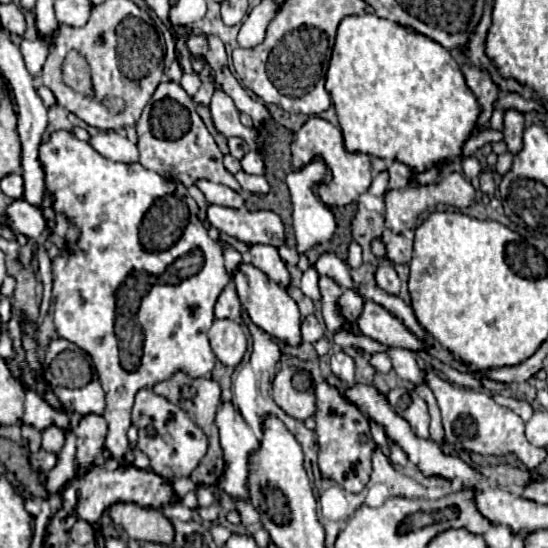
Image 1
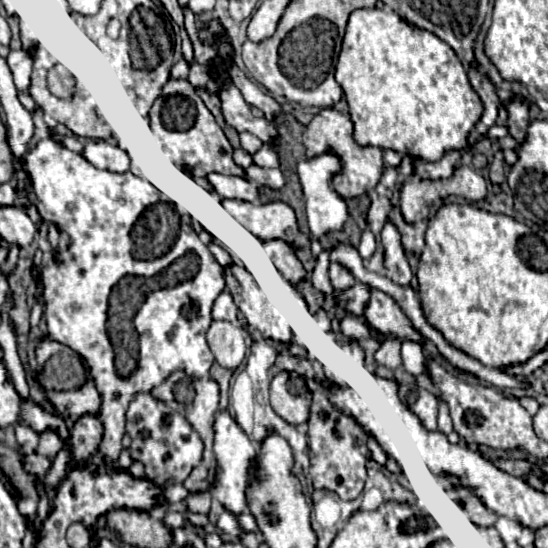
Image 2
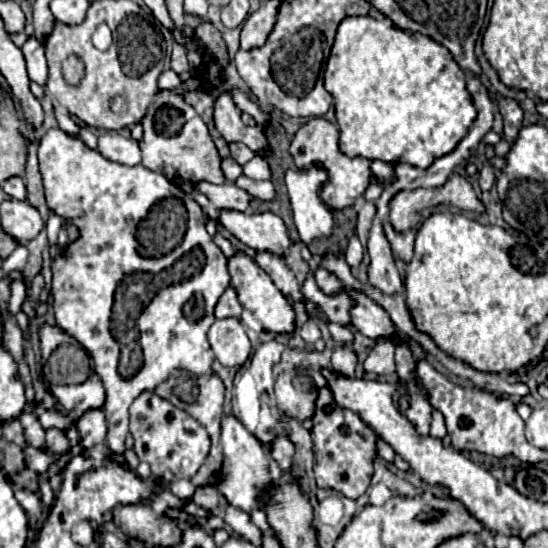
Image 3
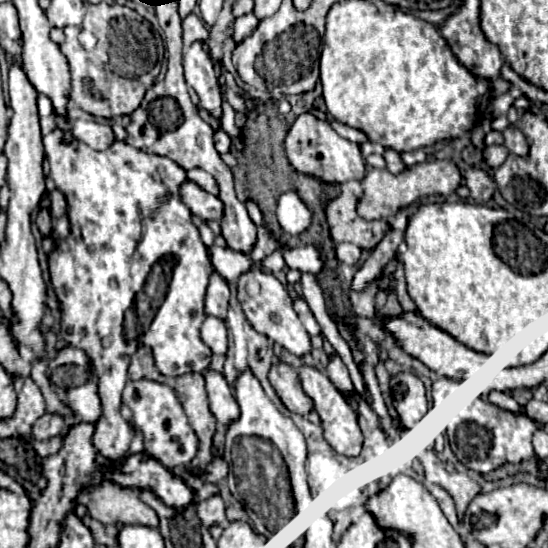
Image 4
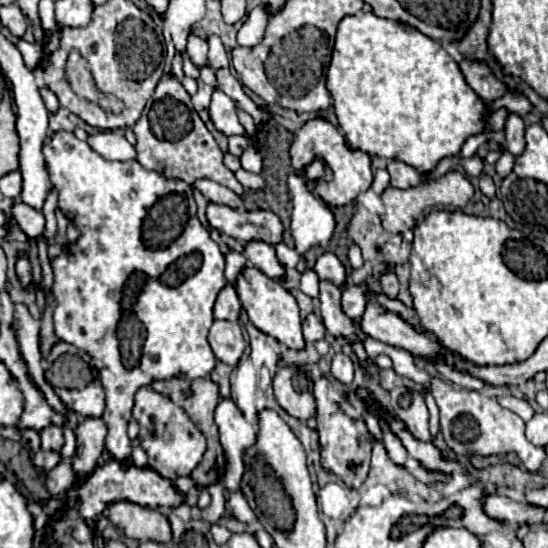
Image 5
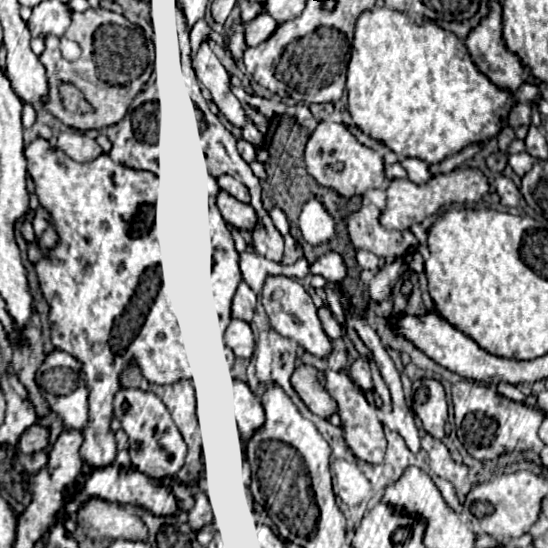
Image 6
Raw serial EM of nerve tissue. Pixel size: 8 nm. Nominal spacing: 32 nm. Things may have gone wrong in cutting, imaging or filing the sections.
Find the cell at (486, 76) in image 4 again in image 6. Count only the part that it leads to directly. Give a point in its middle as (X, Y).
(488, 51)

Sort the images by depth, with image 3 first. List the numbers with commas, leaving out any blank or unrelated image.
3, 2, 1, 5, 6, 4

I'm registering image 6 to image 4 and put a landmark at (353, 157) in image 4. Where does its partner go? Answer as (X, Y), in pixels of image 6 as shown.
(374, 166)

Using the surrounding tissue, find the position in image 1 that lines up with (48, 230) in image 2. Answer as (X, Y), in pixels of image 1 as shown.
(57, 223)

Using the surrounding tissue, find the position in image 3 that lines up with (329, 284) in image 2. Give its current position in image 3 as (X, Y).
(318, 292)

